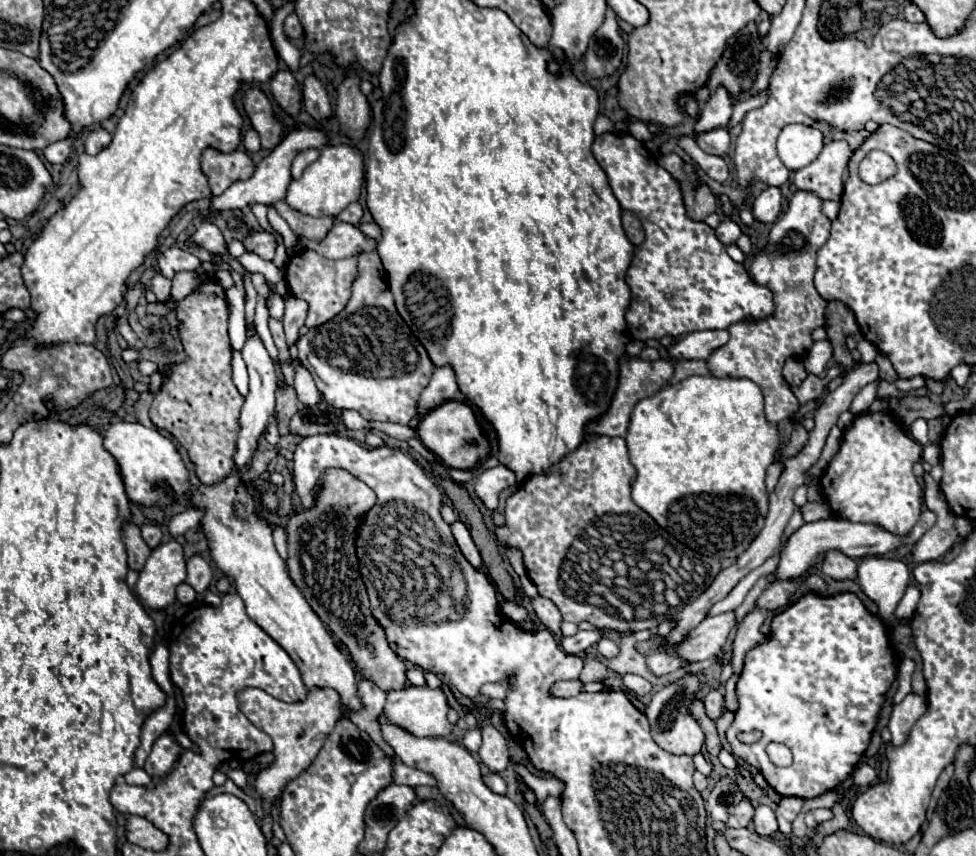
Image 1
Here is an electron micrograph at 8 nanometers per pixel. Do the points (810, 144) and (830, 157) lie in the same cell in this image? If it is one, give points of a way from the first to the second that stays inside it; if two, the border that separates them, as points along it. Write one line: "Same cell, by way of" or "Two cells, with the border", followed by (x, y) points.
Two cells, with the border (792, 173), (815, 161), (822, 152), (826, 141)

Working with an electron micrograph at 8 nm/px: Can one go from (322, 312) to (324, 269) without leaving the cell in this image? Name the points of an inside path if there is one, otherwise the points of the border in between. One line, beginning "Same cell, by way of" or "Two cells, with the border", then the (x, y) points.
Same cell, by way of (320, 290)

